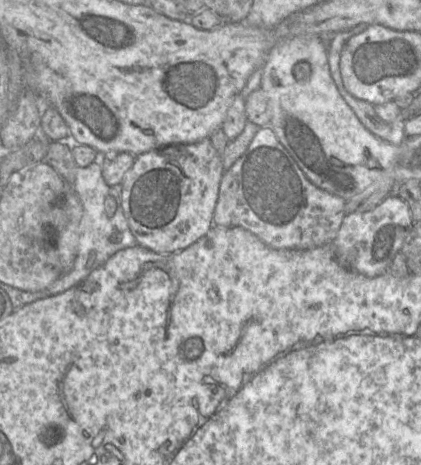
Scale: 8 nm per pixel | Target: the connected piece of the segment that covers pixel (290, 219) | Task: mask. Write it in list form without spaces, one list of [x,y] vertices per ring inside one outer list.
[[[269,125],[258,130],[245,153],[225,171],[213,227],[243,228],[272,249],[306,251],[332,245],[346,216],[346,202],[311,182]]]

